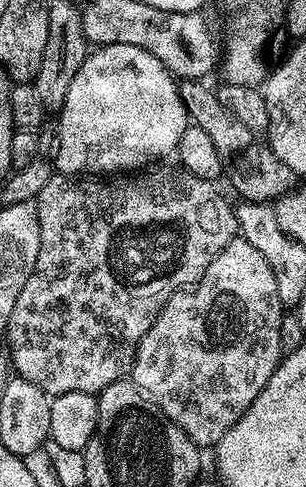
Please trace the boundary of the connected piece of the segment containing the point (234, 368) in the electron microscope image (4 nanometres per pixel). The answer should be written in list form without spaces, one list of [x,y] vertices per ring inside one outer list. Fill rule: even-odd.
[[[236,238],[232,242],[228,242],[228,246],[224,246],[224,250],[220,250],[220,254],[216,254],[216,258],[212,258],[212,262],[206,267],[197,284],[189,290],[176,291],[167,298],[167,304],[163,306],[158,317],[152,322],[148,334],[144,334],[144,338],[138,344],[132,369],[133,382],[142,388],[152,402],[156,402],[156,406],[160,406],[160,410],[168,419],[176,422],[176,426],[180,426],[180,430],[184,430],[184,434],[188,434],[188,438],[192,443],[198,445],[199,449],[206,450],[209,444],[210,447],[216,446],[220,442],[220,438],[224,438],[224,434],[228,434],[228,430],[232,430],[232,426],[236,426],[236,422],[245,414],[248,406],[252,406],[252,402],[256,402],[256,394],[260,394],[260,390],[264,390],[268,378],[272,378],[276,366],[282,361],[284,345],[280,338],[280,322],[283,315],[284,305],[276,294],[276,274],[272,274],[272,266],[268,266],[264,254],[260,254],[260,250],[256,250],[256,246],[252,246],[252,242]]]

